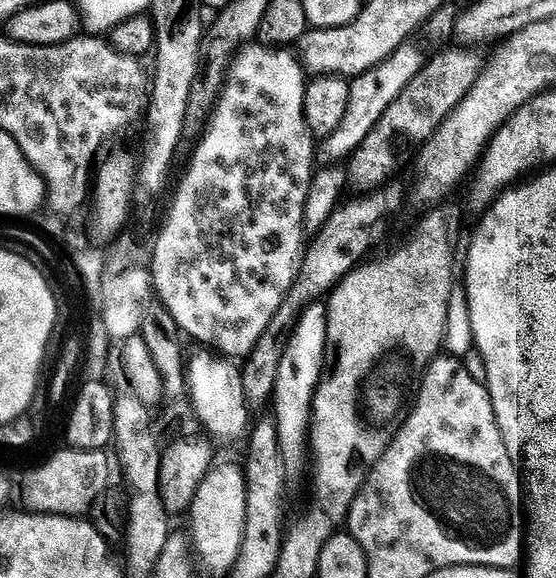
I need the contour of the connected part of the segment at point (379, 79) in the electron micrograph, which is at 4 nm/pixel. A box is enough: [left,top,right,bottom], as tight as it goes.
[328,45,425,149]

